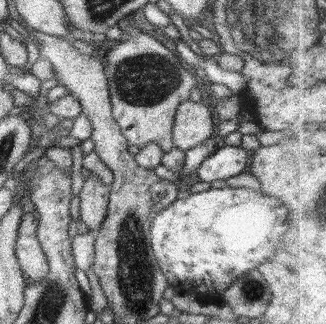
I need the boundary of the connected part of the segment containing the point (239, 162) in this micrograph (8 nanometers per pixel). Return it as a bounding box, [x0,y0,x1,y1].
[196,146,247,182]

